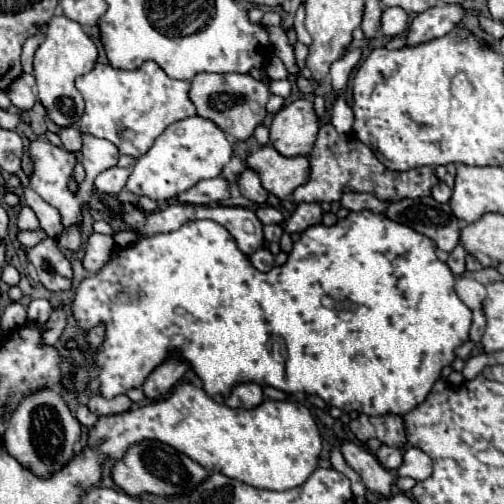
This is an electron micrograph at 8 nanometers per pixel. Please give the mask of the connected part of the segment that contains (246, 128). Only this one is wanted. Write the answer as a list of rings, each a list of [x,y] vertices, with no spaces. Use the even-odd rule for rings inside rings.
[[[197,74],[191,82],[189,96],[197,108],[197,116],[215,122],[225,134],[247,140],[253,136],[257,124],[267,118],[265,104],[271,96],[269,84],[263,80],[255,80],[249,74]]]

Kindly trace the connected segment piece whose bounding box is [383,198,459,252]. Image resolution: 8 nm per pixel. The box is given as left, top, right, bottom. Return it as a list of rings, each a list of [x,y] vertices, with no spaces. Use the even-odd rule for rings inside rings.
[[[413,198],[389,204],[383,212],[389,220],[407,224],[415,232],[425,234],[443,252],[451,252],[459,244],[459,220],[449,204],[439,204],[433,198]]]

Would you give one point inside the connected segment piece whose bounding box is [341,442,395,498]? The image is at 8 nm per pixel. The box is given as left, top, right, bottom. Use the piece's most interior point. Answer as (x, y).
(376, 478)

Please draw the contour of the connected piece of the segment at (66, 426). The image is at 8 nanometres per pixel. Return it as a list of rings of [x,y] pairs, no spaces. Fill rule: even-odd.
[[[45,388],[27,396],[17,406],[1,444],[7,448],[7,452],[11,452],[11,456],[15,456],[15,460],[19,460],[19,464],[45,480],[69,464],[75,454],[75,444],[79,442],[79,432],[81,424],[75,416],[71,416],[69,408],[65,408],[59,390]]]

